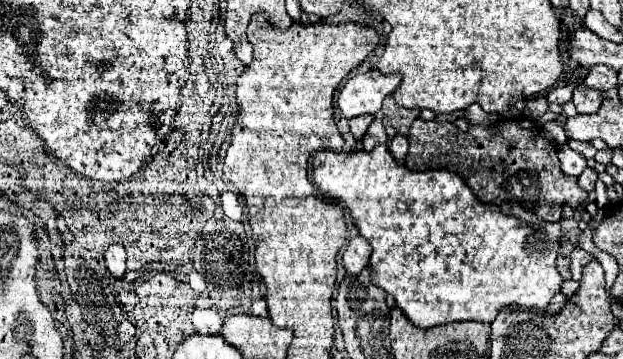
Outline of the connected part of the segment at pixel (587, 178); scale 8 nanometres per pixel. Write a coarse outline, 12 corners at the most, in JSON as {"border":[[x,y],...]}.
{"border":[[586,168],[578,176],[582,190],[592,192],[598,180],[596,170]]}

